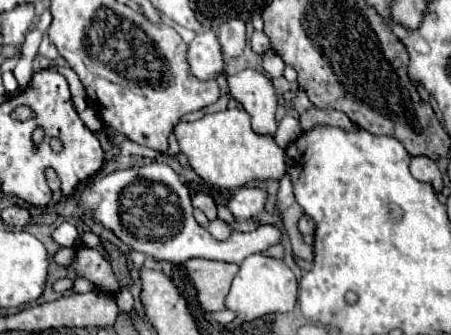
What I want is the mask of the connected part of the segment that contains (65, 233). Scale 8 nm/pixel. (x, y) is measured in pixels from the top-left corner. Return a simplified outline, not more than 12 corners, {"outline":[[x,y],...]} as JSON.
{"outline":[[61,222],[53,230],[53,240],[59,246],[73,246],[77,228]]}

